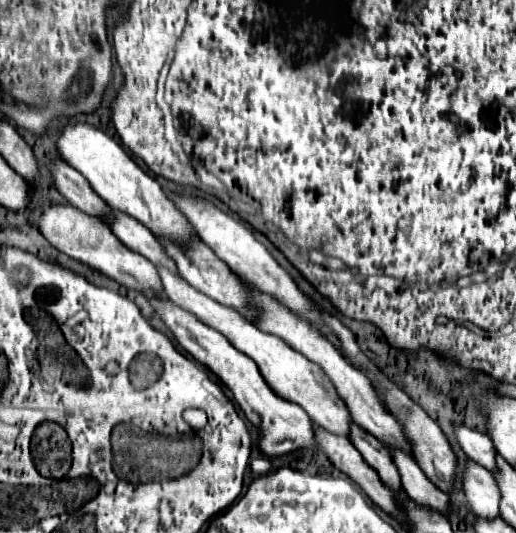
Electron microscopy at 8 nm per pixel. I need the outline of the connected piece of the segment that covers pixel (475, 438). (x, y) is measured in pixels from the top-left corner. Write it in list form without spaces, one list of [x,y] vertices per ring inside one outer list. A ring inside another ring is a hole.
[[[463,425],[455,427],[457,431],[457,439],[463,447],[463,451],[467,453],[469,459],[475,459],[475,463],[479,463],[481,467],[487,467],[487,471],[495,473],[497,471],[497,463],[495,463],[495,445],[491,443],[491,439],[487,439],[487,435],[467,429]]]

